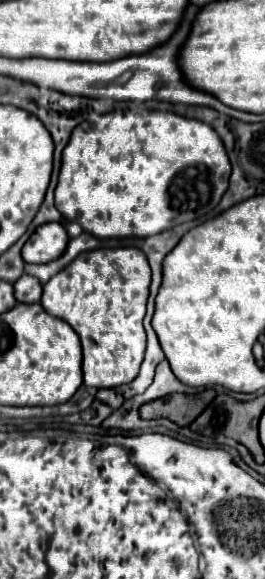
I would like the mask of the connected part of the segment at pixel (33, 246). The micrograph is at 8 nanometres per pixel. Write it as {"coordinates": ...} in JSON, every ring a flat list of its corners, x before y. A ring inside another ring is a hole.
{"coordinates":[[60,223,40,225,22,247,26,263,44,265,58,259,68,245,68,233]]}

